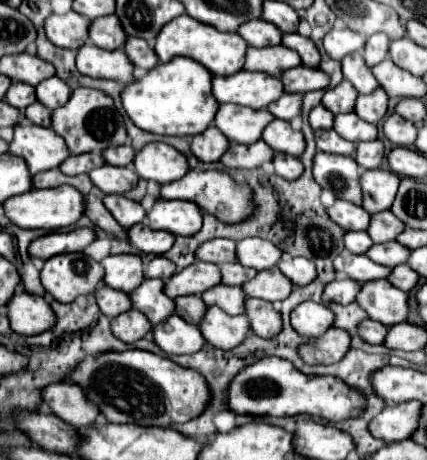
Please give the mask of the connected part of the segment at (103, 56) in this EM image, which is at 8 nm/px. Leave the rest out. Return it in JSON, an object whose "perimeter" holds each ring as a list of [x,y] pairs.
{"perimeter":[[[86,43],[78,49],[76,67],[82,75],[92,78],[114,79],[126,85],[134,81],[134,65],[124,53],[124,49],[106,51],[96,47],[94,43]]]}

